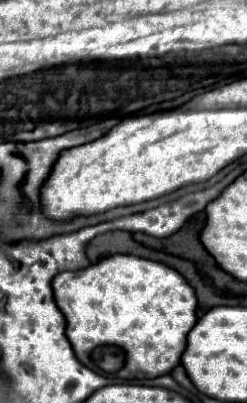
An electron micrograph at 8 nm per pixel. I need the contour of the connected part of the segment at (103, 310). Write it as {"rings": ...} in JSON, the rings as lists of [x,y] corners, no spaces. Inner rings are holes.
{"rings":[[[115,254],[83,270],[61,272],[53,278],[53,294],[67,320],[67,338],[79,362],[97,374],[123,380],[131,376],[157,378],[169,374],[181,362],[187,348],[187,334],[197,322],[197,298],[187,280],[167,264],[139,256]]]}

